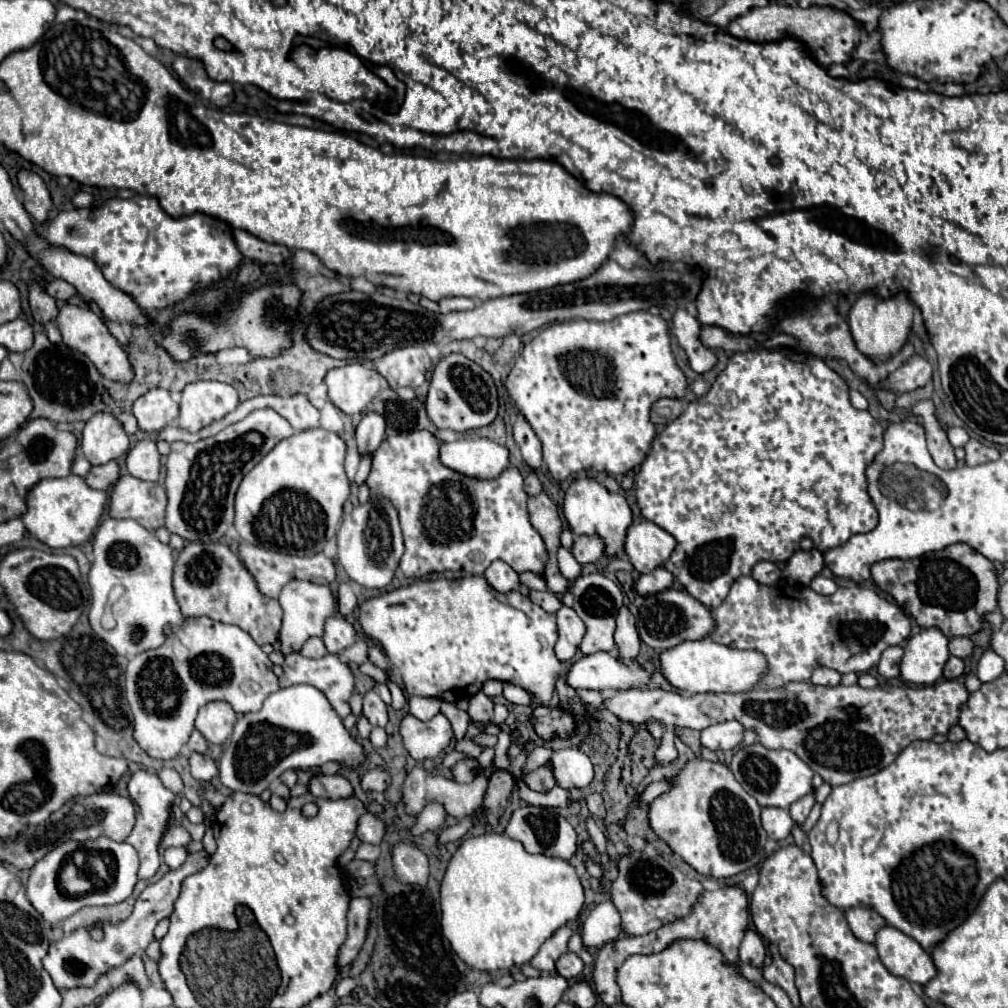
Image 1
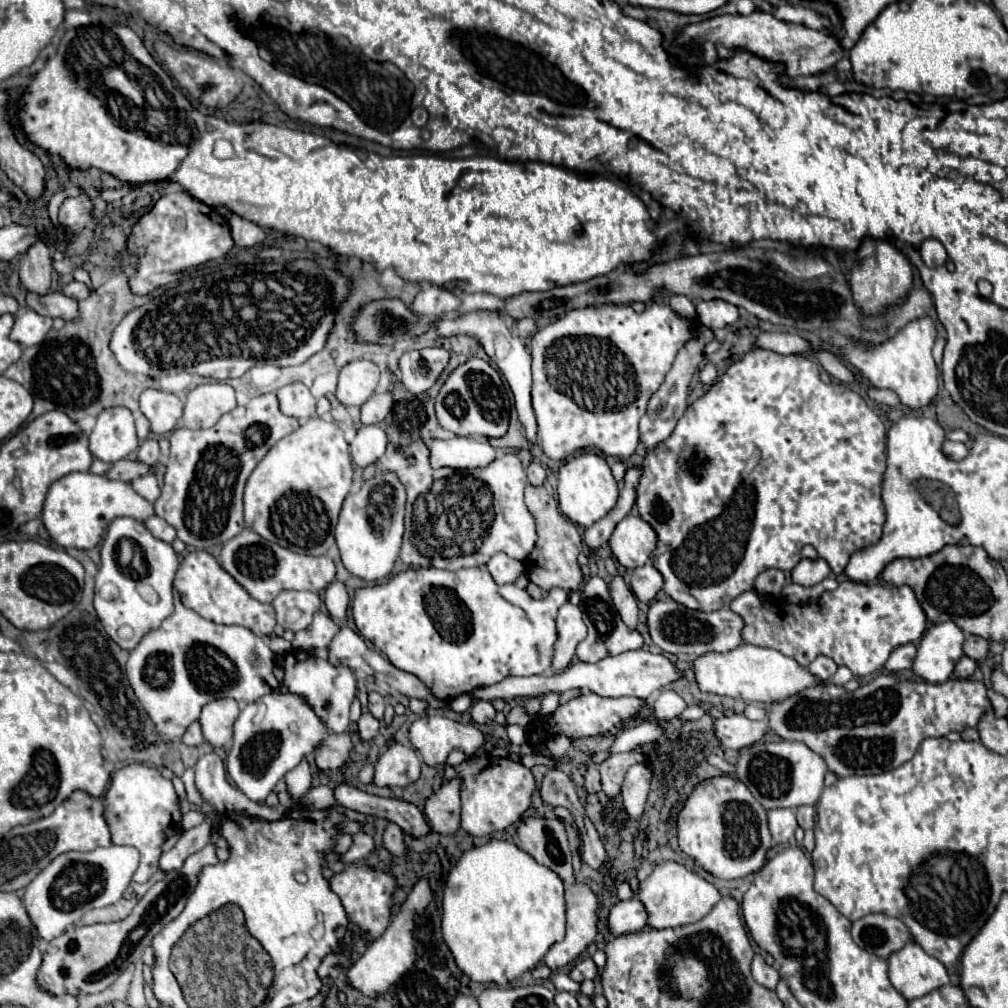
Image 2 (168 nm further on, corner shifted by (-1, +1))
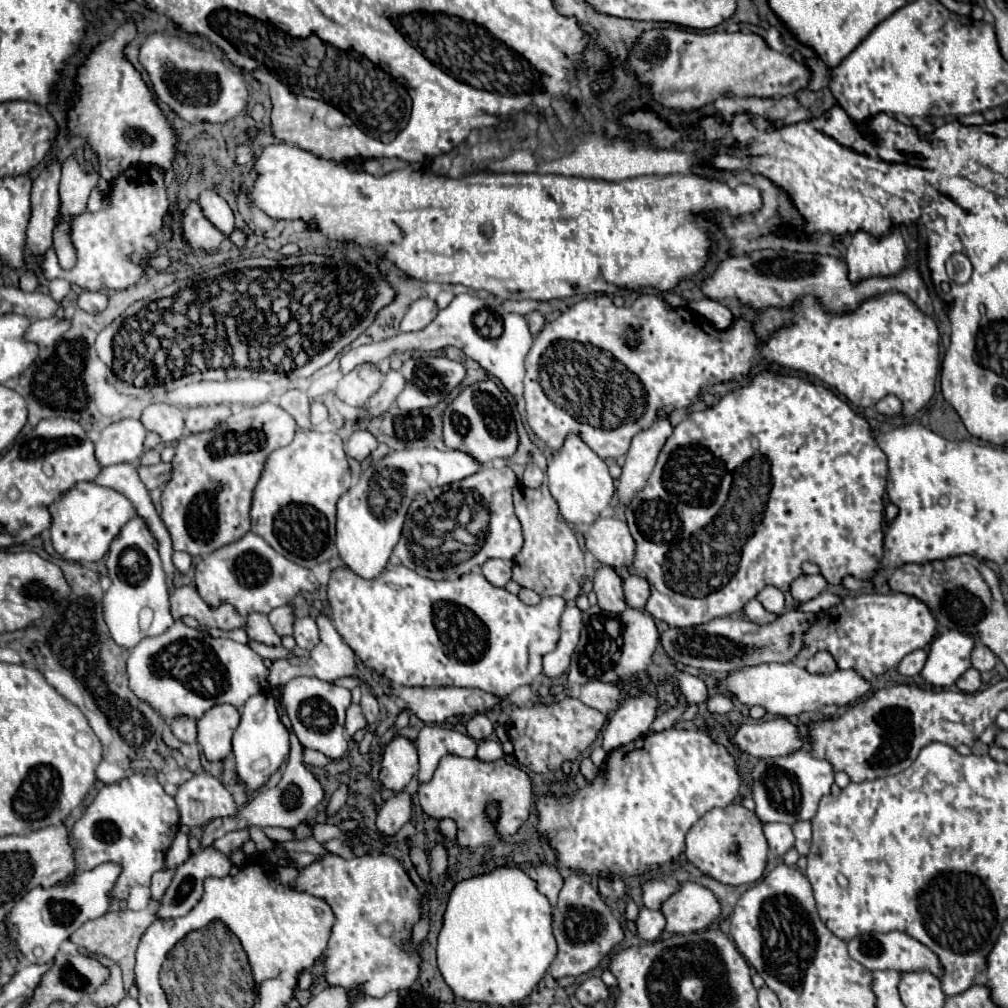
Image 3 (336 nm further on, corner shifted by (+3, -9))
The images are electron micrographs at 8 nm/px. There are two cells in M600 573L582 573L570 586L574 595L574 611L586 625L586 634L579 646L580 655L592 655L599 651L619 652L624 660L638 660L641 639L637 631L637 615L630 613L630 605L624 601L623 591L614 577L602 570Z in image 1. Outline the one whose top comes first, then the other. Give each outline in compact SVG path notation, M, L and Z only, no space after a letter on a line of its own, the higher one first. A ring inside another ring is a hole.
M602 570L600 573L582 573L570 586L571 594L574 595L574 611L586 625L586 634L579 646L580 655L592 655L599 651L616 651L614 634L616 630L617 612L626 604L623 591L614 577L610 577Z
M626 603L617 612L614 639L616 651L624 660L638 660L641 650L641 639L637 631L637 615L630 613L630 605Z

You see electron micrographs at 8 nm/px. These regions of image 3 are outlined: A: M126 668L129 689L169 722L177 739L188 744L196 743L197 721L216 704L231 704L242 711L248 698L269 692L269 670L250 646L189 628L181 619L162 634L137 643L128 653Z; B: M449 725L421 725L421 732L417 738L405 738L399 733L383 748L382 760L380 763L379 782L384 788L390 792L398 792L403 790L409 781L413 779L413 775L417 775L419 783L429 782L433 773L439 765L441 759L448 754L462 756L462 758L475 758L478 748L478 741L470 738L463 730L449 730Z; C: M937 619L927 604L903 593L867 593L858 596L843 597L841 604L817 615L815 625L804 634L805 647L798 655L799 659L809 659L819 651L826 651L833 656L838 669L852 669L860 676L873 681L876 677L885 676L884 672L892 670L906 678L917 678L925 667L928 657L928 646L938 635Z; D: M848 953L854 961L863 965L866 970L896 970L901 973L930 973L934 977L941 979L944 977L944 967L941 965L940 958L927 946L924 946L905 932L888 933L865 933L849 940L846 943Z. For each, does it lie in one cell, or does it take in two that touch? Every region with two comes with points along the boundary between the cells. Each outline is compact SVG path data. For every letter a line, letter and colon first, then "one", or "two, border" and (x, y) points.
A: two, border (196, 721), (187, 714), (177, 714), (169, 722)
B: two, border (413, 738), (412, 740), (417, 752), (417, 774)
C: two, border (926, 650), (924, 648), (917, 648), (911, 651), (895, 667), (895, 670)
D: one

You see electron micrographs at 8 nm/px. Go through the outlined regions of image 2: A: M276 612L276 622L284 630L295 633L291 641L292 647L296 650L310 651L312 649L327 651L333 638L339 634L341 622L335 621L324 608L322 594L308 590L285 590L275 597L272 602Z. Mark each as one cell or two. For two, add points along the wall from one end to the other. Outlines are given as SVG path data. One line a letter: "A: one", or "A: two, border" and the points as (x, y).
A: two, border (323, 610), (319, 610), (315, 614), (312, 622), (307, 627), (295, 633)

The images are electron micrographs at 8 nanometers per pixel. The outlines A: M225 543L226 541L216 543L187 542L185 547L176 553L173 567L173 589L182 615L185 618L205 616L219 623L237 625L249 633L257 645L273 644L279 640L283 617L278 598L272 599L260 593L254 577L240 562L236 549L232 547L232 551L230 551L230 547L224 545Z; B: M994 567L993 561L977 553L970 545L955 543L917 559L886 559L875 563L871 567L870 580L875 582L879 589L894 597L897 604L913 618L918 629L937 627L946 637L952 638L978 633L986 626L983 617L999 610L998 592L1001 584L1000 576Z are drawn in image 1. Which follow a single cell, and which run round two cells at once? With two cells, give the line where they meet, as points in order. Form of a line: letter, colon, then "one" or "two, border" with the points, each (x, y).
A: one
B: one

